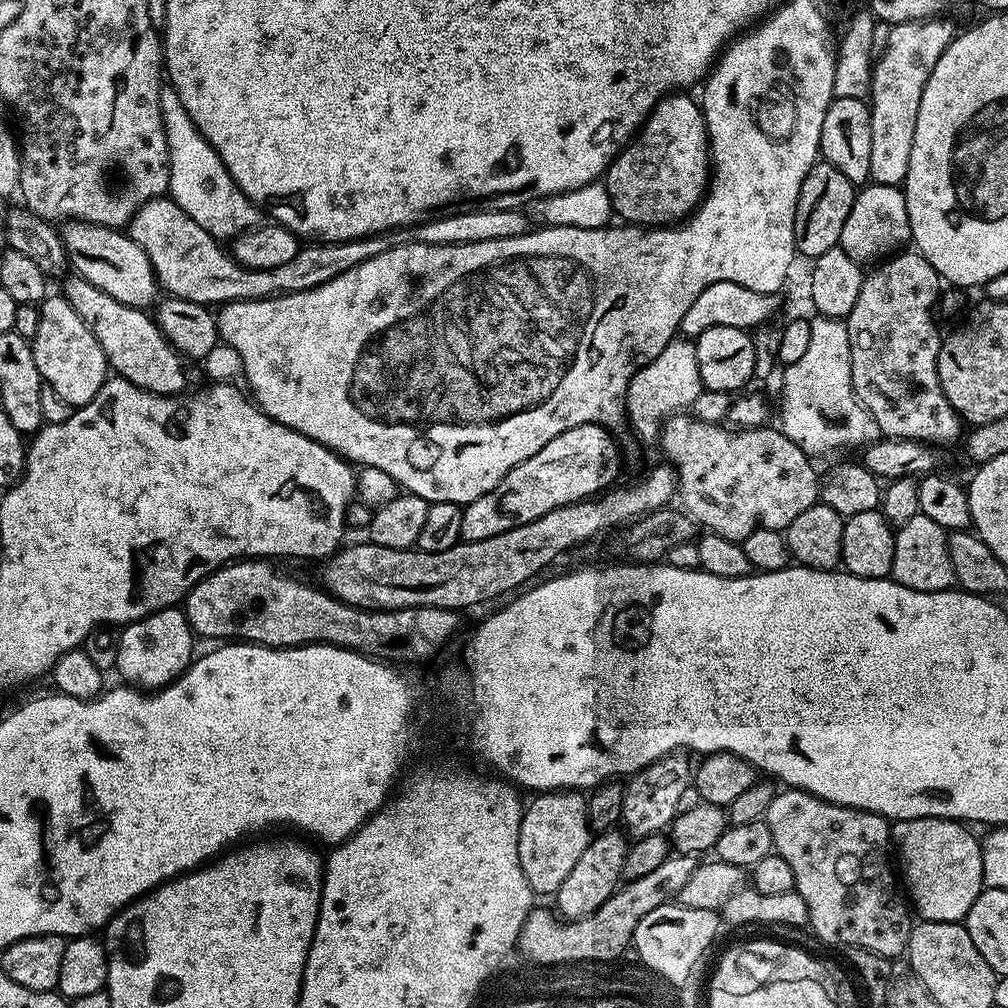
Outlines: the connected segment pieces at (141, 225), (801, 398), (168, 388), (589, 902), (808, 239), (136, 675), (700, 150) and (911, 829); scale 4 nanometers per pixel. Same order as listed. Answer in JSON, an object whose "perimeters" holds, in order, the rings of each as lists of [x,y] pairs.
{"perimeters":[[[[171,198],[146,202],[132,215],[132,223],[127,225],[126,232],[133,242],[142,246],[146,258],[150,258],[152,273],[169,297],[207,306],[223,306],[231,300],[261,300],[282,292],[301,292],[322,286],[330,282],[330,278],[338,278],[338,274],[346,274],[346,270],[399,244],[469,244],[520,236],[526,231],[522,213],[515,208],[456,210],[451,214],[437,214],[420,224],[380,232],[376,236],[333,244],[308,242],[301,246],[294,258],[290,258],[290,262],[274,266],[274,270],[256,270],[240,264],[219,239],[198,226]]],[[[820,316],[811,321],[810,343],[798,362],[784,371],[784,397],[780,400],[779,427],[790,442],[797,444],[809,457],[839,448],[863,449],[881,439],[878,422],[861,406],[852,385],[850,338],[843,319]]],[[[69,275],[64,282],[62,294],[68,299],[70,306],[78,310],[78,314],[94,334],[98,346],[102,346],[109,369],[119,379],[128,380],[134,386],[147,392],[156,392],[160,396],[175,396],[187,389],[184,388],[188,384],[188,376],[184,373],[185,357],[176,351],[145,309],[131,308],[118,302],[118,298],[110,298],[110,294],[98,290],[98,286],[86,282],[78,275]]],[[[620,830],[602,832],[589,839],[586,850],[582,850],[582,858],[578,858],[574,870],[566,874],[566,882],[562,882],[554,894],[555,911],[565,921],[580,920],[594,914],[594,910],[598,910],[598,906],[602,906],[602,902],[606,902],[617,891],[622,880],[622,862],[628,853],[628,846],[625,833]]],[[[818,162],[812,167],[800,187],[794,214],[796,251],[801,257],[815,258],[839,245],[842,228],[850,215],[856,193],[857,189],[850,178],[846,178],[846,174],[842,174],[842,170],[838,170],[833,164]]],[[[179,607],[158,610],[146,618],[136,620],[134,623],[127,625],[121,632],[124,633],[118,636],[118,643],[116,644],[117,662],[114,668],[116,672],[120,671],[120,676],[124,679],[121,681],[125,685],[137,690],[159,690],[164,688],[171,684],[173,680],[177,680],[194,659],[194,651],[192,652],[194,633]]],[[[669,94],[648,113],[634,139],[612,160],[602,183],[612,199],[612,210],[632,226],[672,226],[696,211],[710,179],[710,141],[704,109],[688,94]]],[[[942,818],[898,820],[891,825],[890,836],[894,841],[894,852],[895,855],[896,852],[900,855],[898,872],[906,889],[907,899],[915,915],[920,915],[921,921],[951,924],[963,921],[970,906],[974,906],[974,898],[978,898],[984,888],[980,840],[971,830],[973,831],[961,821]]]]}

